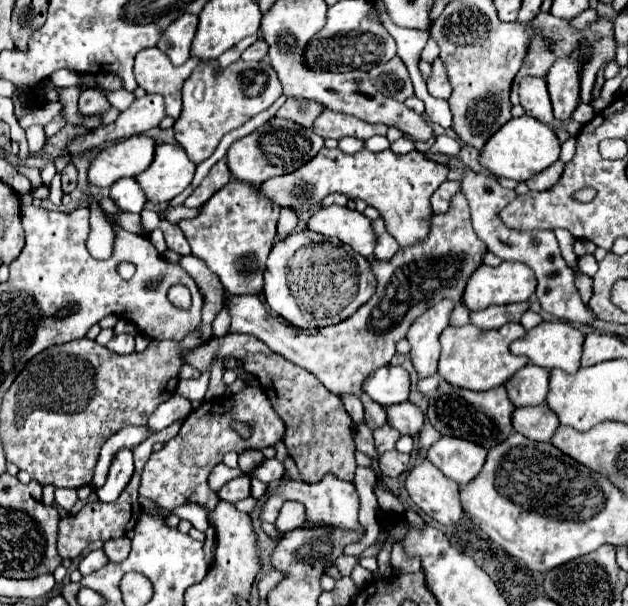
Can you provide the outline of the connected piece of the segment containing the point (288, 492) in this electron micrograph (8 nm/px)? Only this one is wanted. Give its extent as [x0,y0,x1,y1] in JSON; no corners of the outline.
[261,476,363,532]

